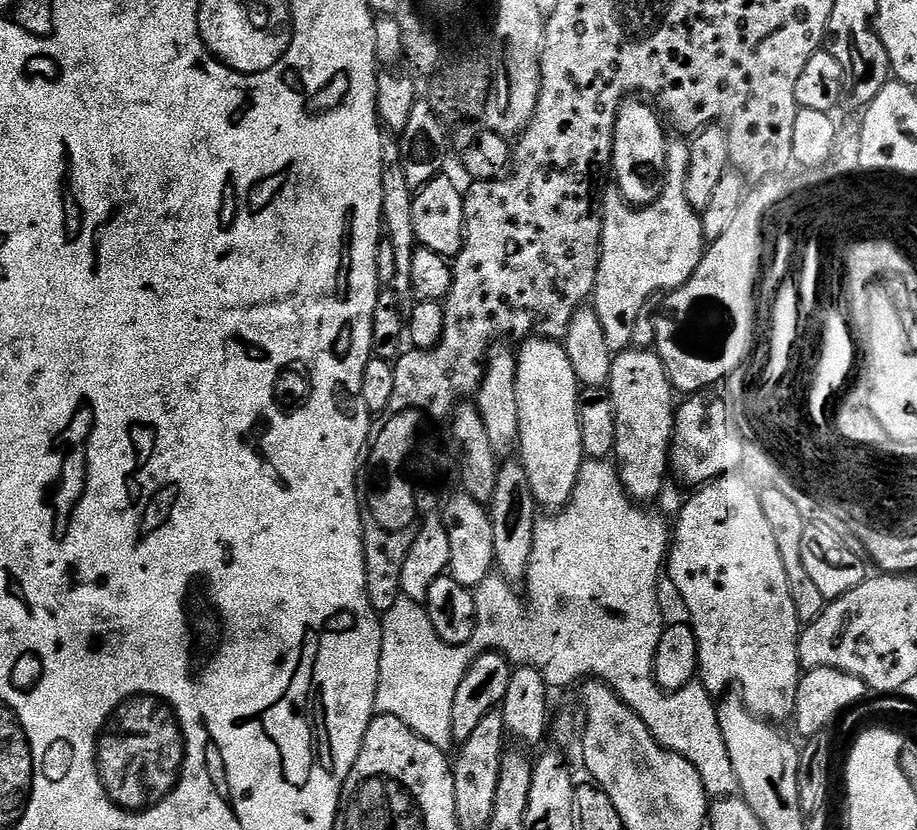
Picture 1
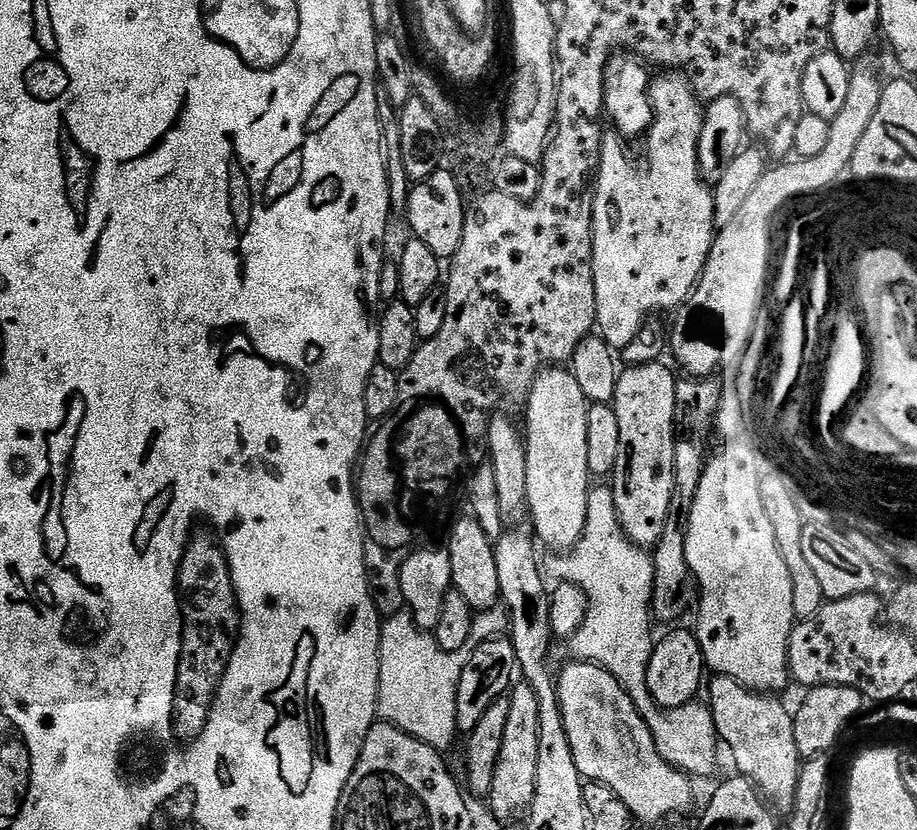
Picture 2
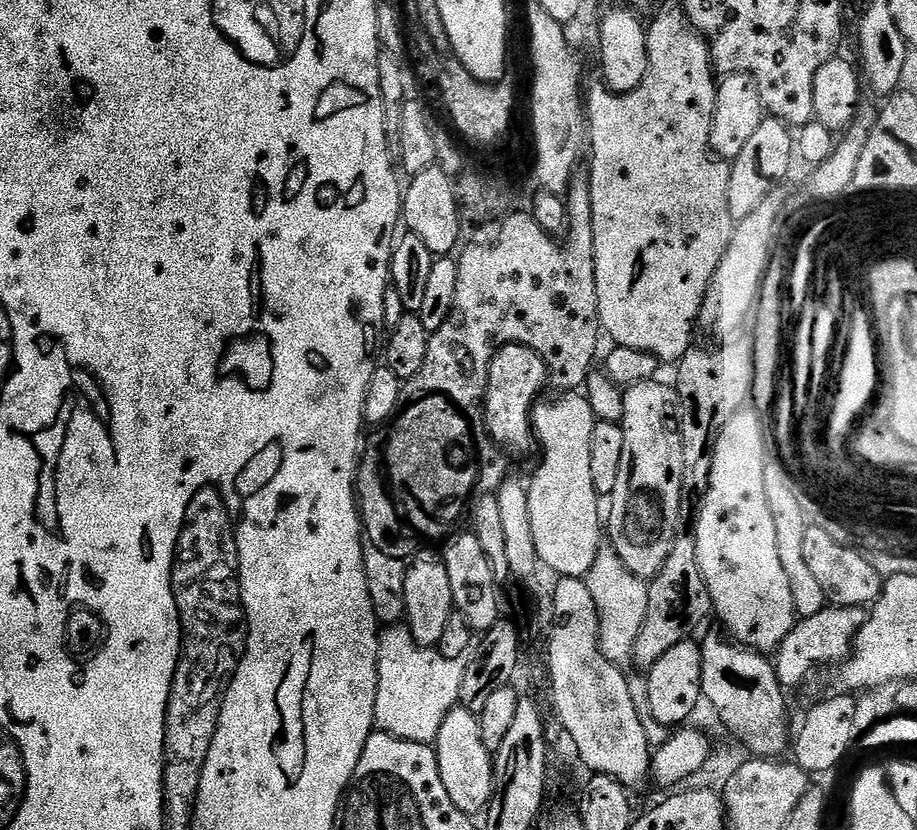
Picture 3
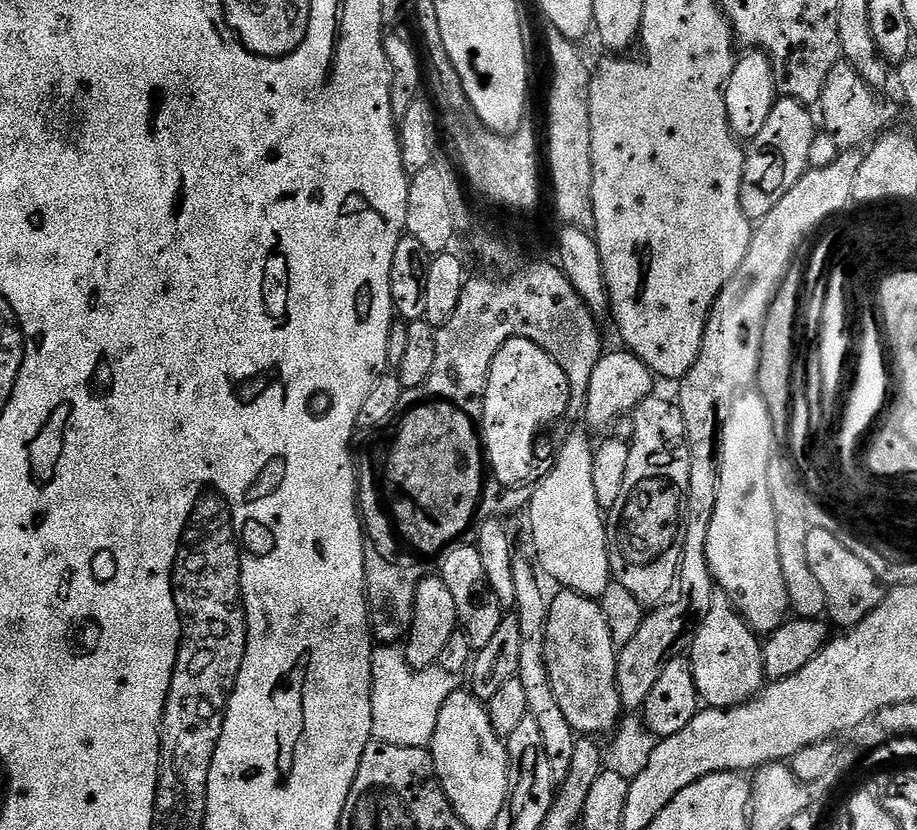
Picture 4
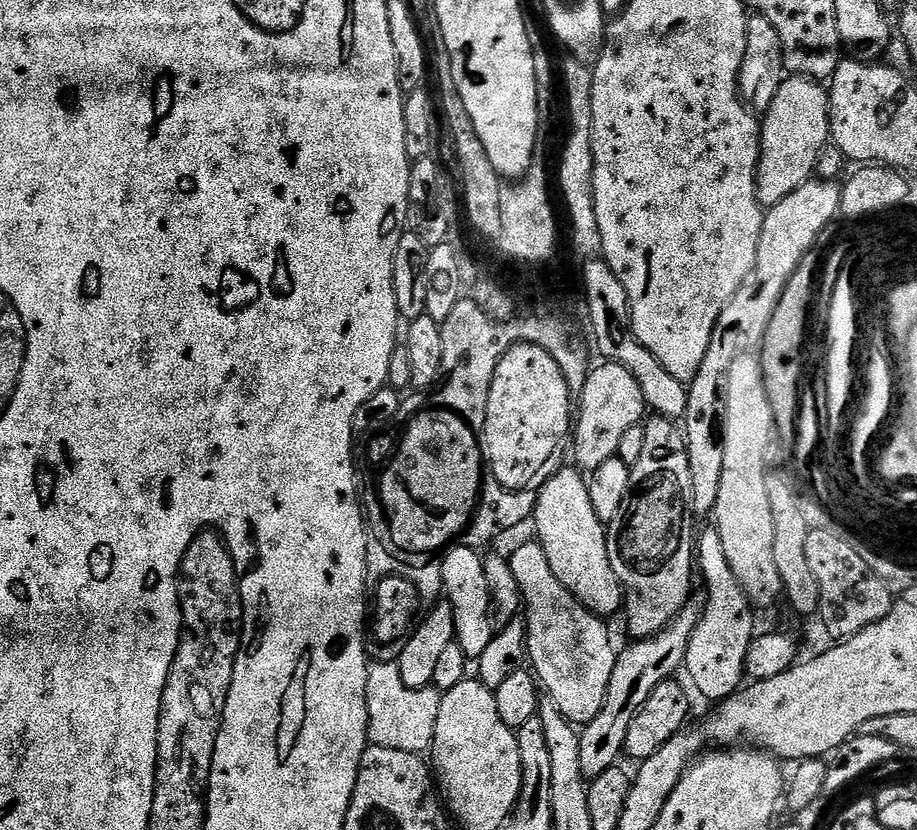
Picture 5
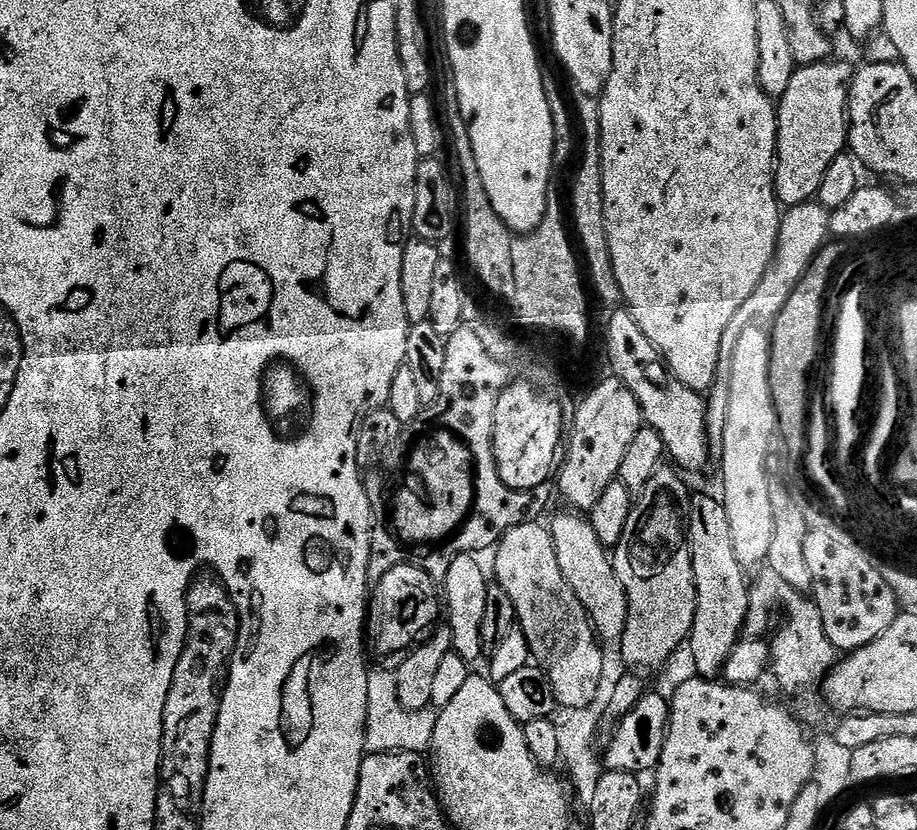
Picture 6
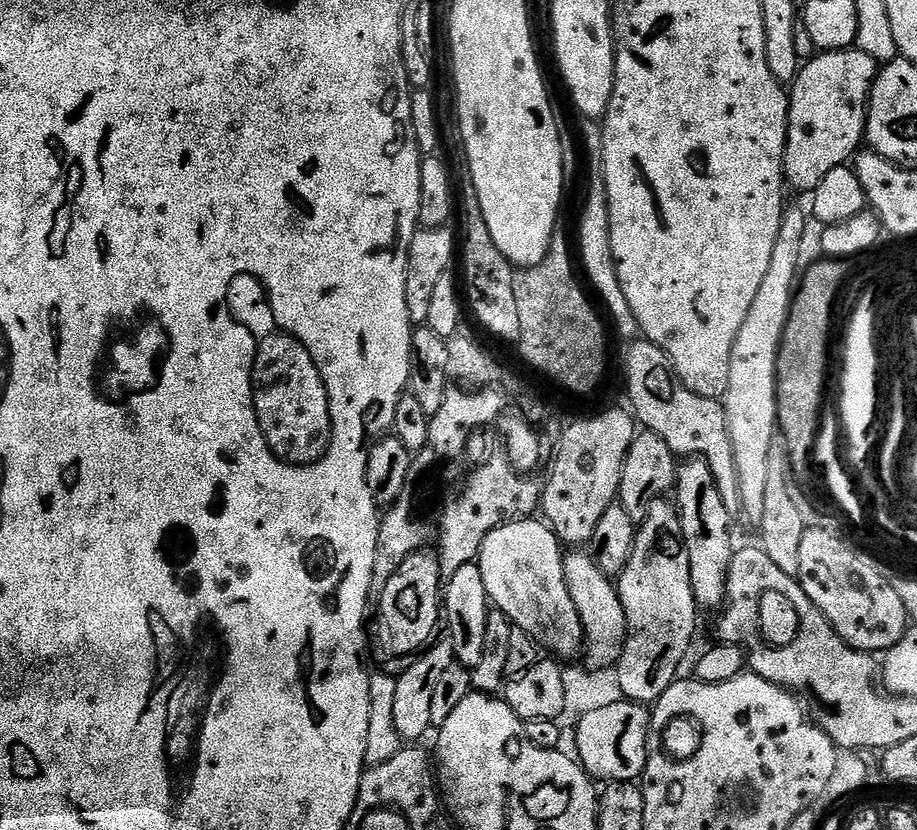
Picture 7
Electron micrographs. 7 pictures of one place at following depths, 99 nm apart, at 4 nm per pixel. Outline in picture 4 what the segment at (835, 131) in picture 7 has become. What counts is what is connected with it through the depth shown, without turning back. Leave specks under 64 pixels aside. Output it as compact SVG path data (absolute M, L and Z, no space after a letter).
M791 98L777 99L776 104L770 110L770 118L766 118L766 126L762 126L762 131L752 140L747 141L740 201L742 202L742 210L748 220L758 222L762 218L766 218L766 214L770 214L770 210L774 210L774 206L778 206L778 202L782 202L782 198L786 198L786 194L790 194L792 187L808 171L810 142L814 142L818 131L817 121L814 119L814 116L814 121L812 121L812 116L808 112L811 111L798 100Z

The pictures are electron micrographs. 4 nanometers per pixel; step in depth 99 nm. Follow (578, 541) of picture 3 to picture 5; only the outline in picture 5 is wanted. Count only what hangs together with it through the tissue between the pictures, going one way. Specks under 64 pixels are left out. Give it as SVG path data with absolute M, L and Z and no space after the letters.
M561 467L560 471L555 472L538 490L535 524L535 539L546 554L546 562L550 562L550 570L554 570L554 578L558 578L558 582L562 582L562 586L566 586L566 590L576 596L578 603L585 604L595 616L601 618L609 618L608 616L614 615L619 608L621 611L625 607L624 585L620 583L618 574L614 574L614 566L610 566L605 525L601 524L598 514L594 514L594 506L590 506L587 479L575 467Z

